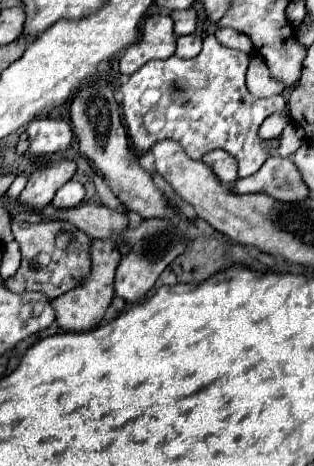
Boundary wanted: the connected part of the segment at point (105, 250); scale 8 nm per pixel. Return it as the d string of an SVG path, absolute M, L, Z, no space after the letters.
M93 240L91 262L93 262L91 274L87 278L83 278L83 282L75 290L71 290L51 302L55 308L55 314L57 314L57 324L67 332L85 332L85 330L99 326L99 322L105 316L105 310L109 308L109 304L115 296L113 278L115 278L117 266L121 262L121 254L115 250L115 244L111 240Z

